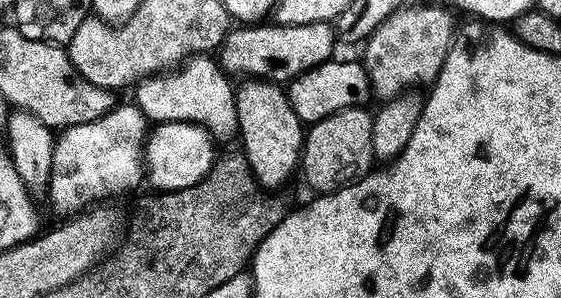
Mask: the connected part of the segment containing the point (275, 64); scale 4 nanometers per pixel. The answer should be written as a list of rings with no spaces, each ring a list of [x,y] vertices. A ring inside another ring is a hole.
[[[276,22],[273,27],[266,25],[237,25],[230,30],[224,43],[219,48],[219,63],[229,77],[256,77],[269,82],[289,83],[298,75],[309,71],[320,63],[334,58],[333,46],[338,46],[339,40],[333,23],[312,23],[311,25],[283,25]]]

